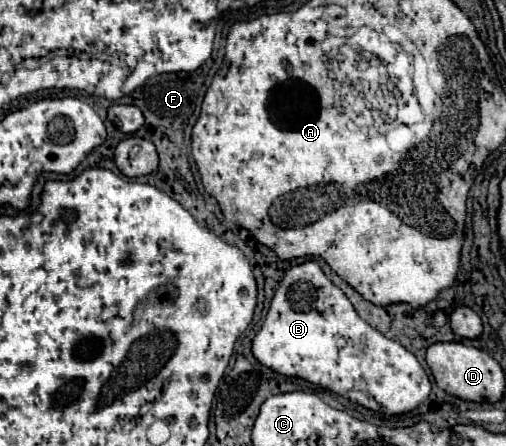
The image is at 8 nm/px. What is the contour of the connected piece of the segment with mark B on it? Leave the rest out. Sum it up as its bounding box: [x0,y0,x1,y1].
[251,260,431,416]

